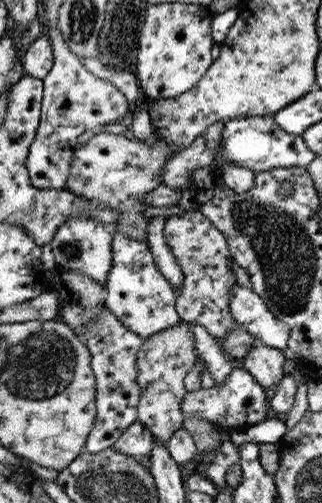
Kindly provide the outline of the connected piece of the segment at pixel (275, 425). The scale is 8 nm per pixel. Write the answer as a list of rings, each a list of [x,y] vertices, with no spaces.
[[[271,416],[262,421],[261,424],[255,424],[243,431],[231,431],[229,439],[237,445],[242,443],[275,444],[280,443],[282,437],[288,432],[283,418]]]

